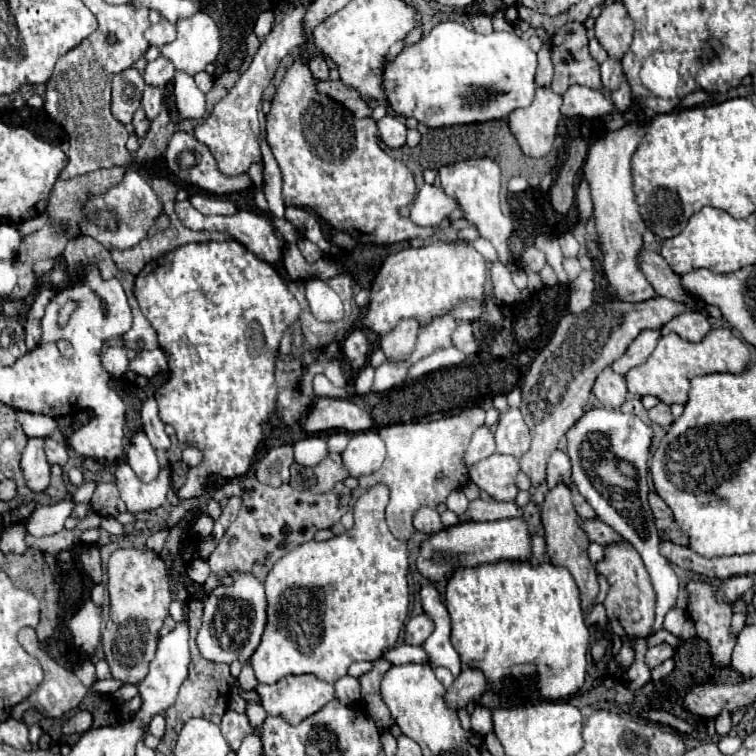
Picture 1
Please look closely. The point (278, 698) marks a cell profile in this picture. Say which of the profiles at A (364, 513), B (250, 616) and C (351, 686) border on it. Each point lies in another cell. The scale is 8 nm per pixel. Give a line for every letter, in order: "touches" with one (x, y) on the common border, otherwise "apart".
A: touches (298, 674)
B: apart
C: touches (334, 691)

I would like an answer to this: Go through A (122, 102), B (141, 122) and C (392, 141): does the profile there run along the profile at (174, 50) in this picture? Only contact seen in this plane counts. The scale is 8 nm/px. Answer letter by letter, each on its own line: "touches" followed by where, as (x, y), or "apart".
A: apart
B: apart
C: apart

